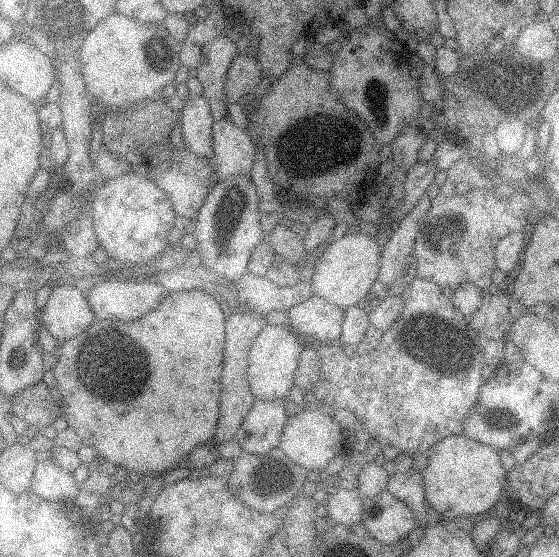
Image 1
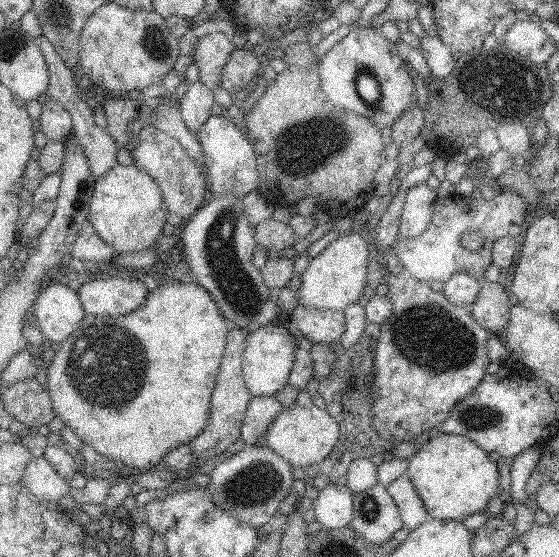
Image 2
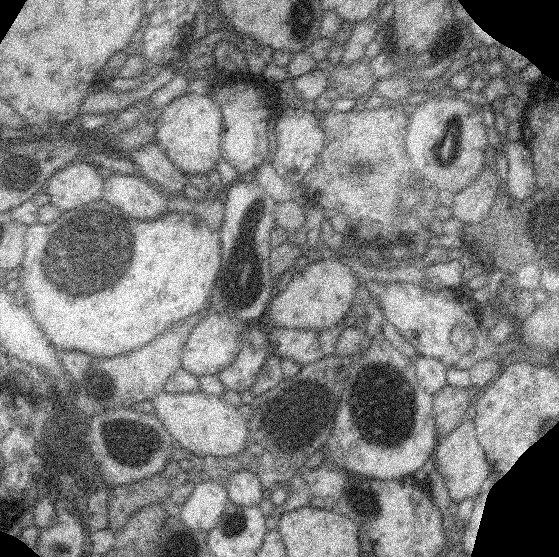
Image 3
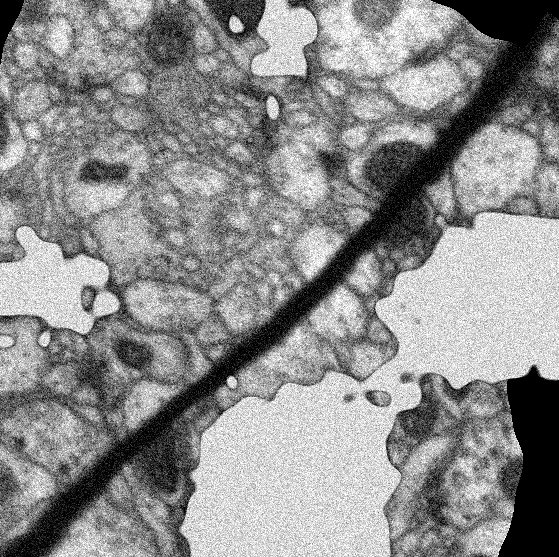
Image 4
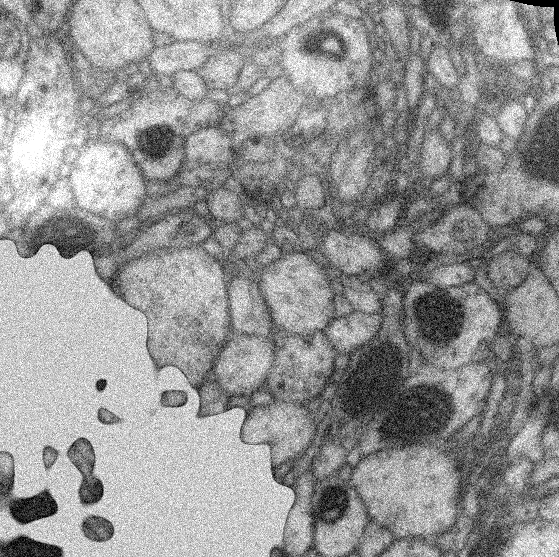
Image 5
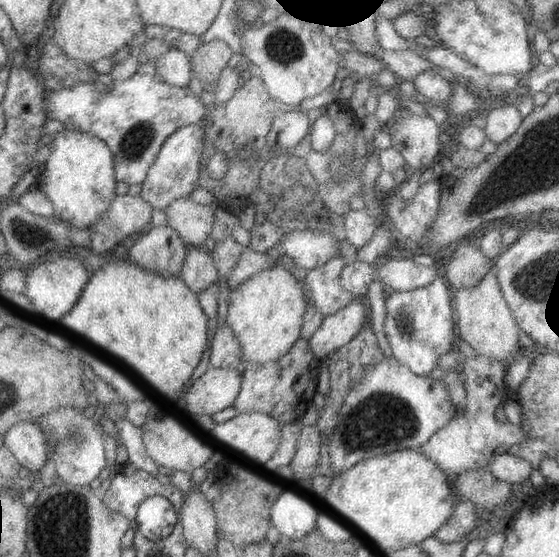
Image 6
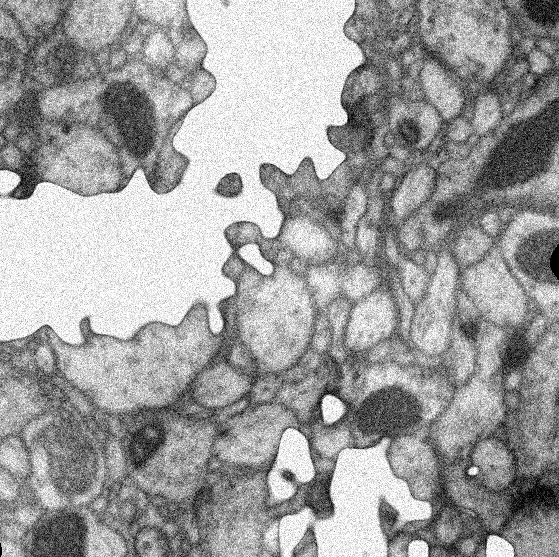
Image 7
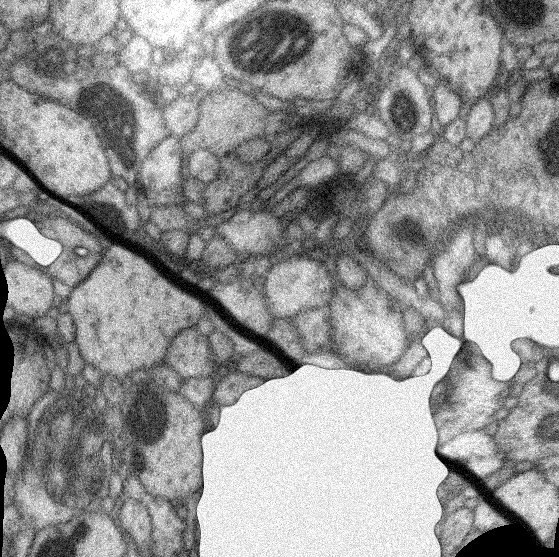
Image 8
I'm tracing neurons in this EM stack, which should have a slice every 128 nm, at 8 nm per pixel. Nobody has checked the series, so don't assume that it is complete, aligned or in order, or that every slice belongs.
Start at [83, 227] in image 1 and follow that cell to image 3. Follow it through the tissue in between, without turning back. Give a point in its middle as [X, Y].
[154, 165]

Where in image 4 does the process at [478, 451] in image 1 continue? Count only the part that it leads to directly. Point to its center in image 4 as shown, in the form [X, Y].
[497, 161]

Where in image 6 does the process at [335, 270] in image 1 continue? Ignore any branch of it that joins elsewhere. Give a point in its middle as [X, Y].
[270, 311]

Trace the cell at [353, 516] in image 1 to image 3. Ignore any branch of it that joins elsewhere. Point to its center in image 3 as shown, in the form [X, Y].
[205, 507]

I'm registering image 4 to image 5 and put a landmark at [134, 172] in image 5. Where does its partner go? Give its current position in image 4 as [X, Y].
[152, 390]

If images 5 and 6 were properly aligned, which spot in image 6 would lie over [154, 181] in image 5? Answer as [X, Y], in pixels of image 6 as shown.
[133, 194]

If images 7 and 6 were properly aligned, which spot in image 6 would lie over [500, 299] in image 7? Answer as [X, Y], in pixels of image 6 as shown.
[483, 323]

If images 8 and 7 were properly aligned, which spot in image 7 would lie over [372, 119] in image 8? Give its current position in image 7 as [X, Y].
[378, 127]

